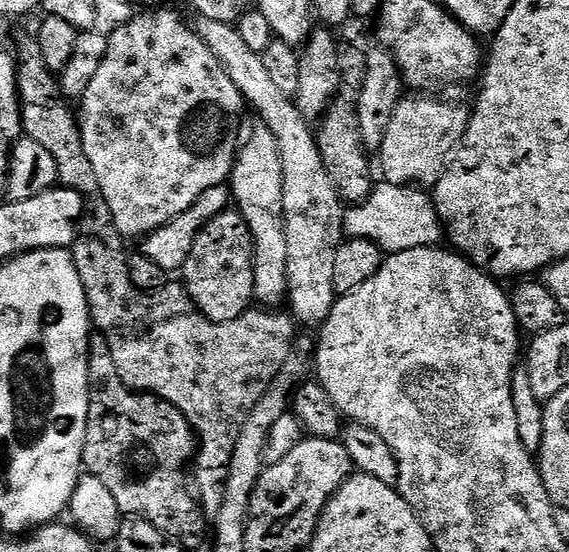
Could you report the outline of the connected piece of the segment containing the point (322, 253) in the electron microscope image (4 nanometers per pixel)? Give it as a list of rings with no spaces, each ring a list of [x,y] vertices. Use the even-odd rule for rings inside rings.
[[[199,18],[197,22],[198,36],[216,53],[216,57],[225,65],[232,81],[246,98],[247,104],[253,112],[255,109],[262,115],[261,122],[274,134],[276,143],[280,145],[284,165],[284,217],[288,237],[288,307],[291,307],[289,310],[299,324],[307,323],[315,329],[321,328],[336,302],[333,278],[336,253],[344,242],[344,204],[336,185],[332,185],[332,177],[328,177],[328,169],[318,148],[315,128],[311,120],[300,113],[297,102],[291,95],[283,93],[274,83],[268,74],[268,68],[264,66],[262,56],[248,49],[237,26],[204,18]]]

